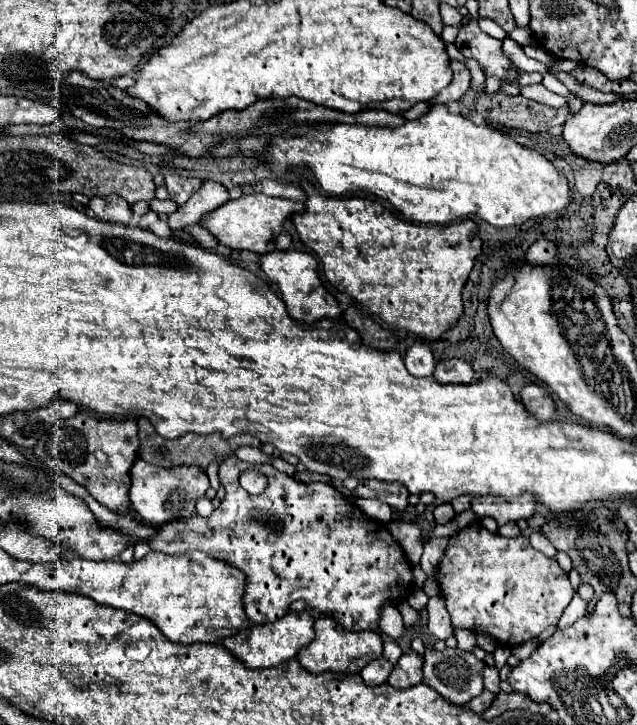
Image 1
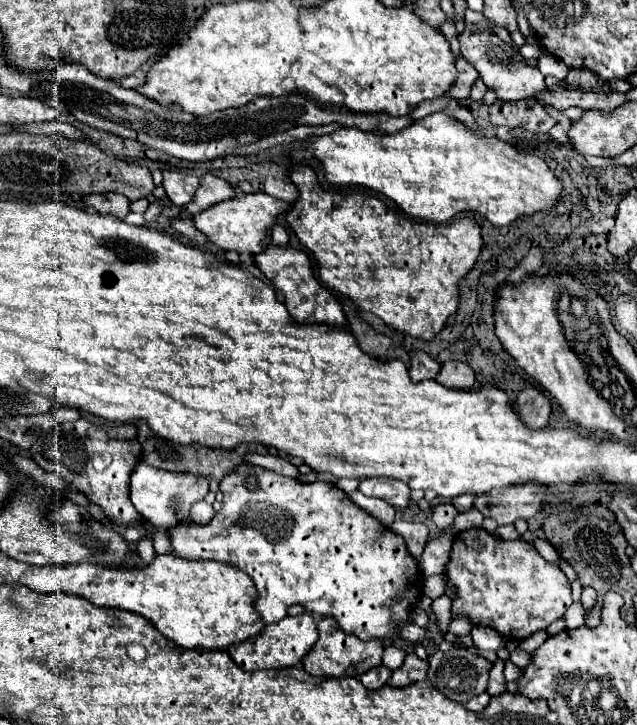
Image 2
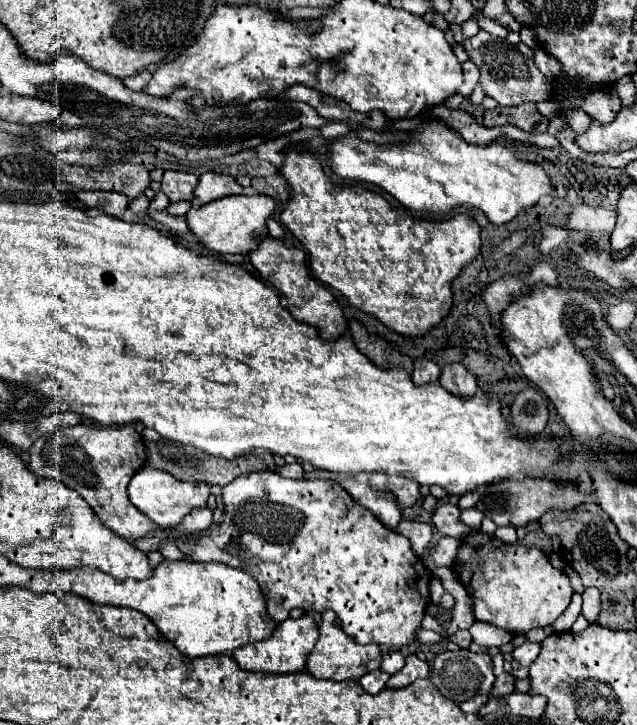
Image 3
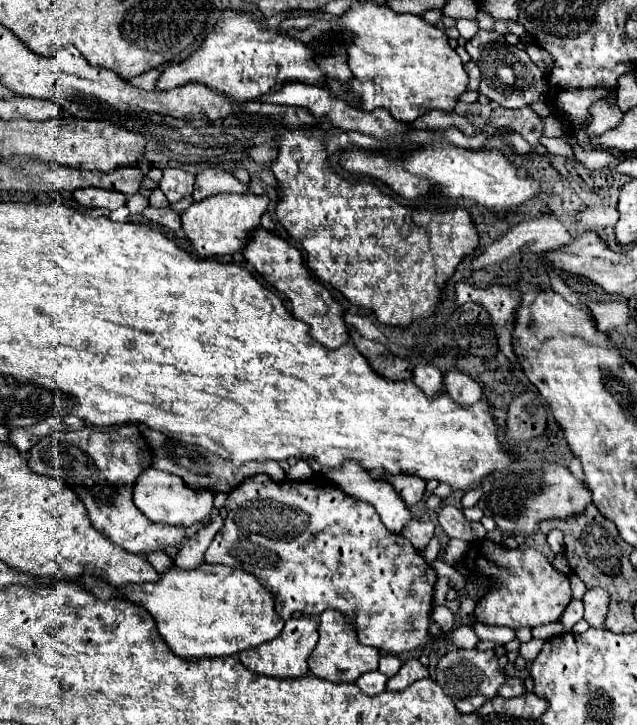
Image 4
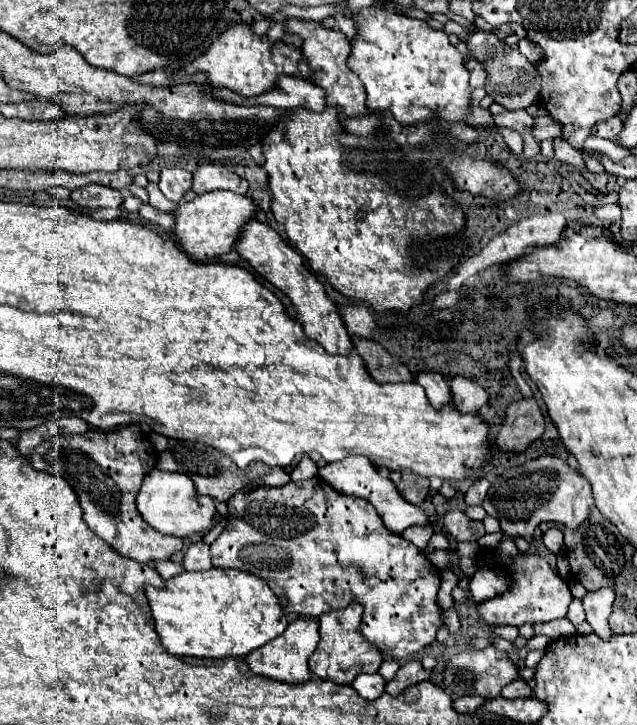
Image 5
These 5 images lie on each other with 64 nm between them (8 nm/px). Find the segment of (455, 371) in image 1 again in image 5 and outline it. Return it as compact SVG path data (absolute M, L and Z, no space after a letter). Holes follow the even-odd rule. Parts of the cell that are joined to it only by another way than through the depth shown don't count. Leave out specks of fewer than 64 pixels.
M462 376L452 378L450 390L452 390L452 406L462 414L476 414L488 404L486 390L470 382L468 378Z

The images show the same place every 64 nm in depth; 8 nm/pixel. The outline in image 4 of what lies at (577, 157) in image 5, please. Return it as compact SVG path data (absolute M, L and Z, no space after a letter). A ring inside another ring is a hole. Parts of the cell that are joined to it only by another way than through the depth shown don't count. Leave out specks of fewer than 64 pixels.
M542 136L540 142L548 148L550 154L554 154L554 156L562 156L562 158L568 158L568 160L576 160L572 148L570 148L562 138L544 138L544 136Z

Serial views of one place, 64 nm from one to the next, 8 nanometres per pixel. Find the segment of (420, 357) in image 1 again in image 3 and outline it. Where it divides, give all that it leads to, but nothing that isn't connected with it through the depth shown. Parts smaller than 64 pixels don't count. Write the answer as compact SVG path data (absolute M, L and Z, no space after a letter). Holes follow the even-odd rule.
M420 358L420 360L416 360L416 362L414 362L412 382L414 382L416 386L434 384L434 382L438 382L438 378L440 378L440 368L438 368L434 362L424 360L424 358Z

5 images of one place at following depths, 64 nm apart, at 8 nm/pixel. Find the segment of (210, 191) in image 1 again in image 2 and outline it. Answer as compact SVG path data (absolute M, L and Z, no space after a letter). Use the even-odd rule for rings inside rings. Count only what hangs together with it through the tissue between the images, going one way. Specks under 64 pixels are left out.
M206 174L200 182L200 188L196 190L194 194L194 200L188 202L184 208L184 214L186 216L192 216L192 214L198 214L202 212L204 208L210 208L212 204L218 204L222 200L228 200L236 196L236 188L232 184L228 184L226 180L214 176L214 174Z

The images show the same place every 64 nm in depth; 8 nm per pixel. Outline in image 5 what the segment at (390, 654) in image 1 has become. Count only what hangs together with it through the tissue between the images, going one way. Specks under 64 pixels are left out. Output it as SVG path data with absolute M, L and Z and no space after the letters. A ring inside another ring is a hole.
M386 660L386 662L380 666L378 674L388 682L388 680L392 680L392 678L394 678L394 674L398 672L398 668L400 668L400 664L398 664L396 660Z

